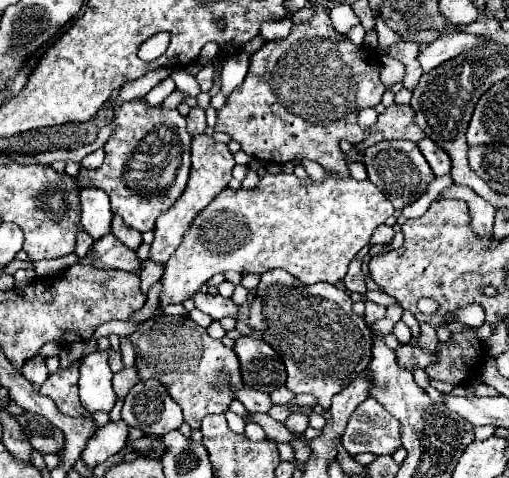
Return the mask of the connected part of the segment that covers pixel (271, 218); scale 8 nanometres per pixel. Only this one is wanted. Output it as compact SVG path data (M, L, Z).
M264 174L256 188L252 190L232 190L224 188L214 202L210 202L190 224L190 232L182 238L174 256L164 264L164 274L160 278L160 308L168 304L178 304L192 298L214 274L234 270L238 274L264 274L268 270L280 268L292 274L302 284L330 282L336 284L346 276L348 264L364 248L372 232L394 214L394 206L386 196L370 182L358 182L354 178L326 176L322 184L302 182L296 174Z

